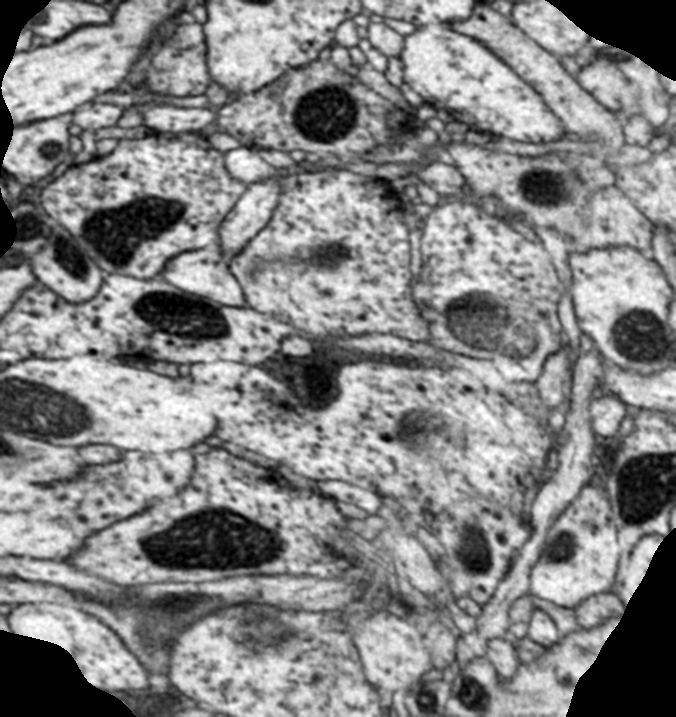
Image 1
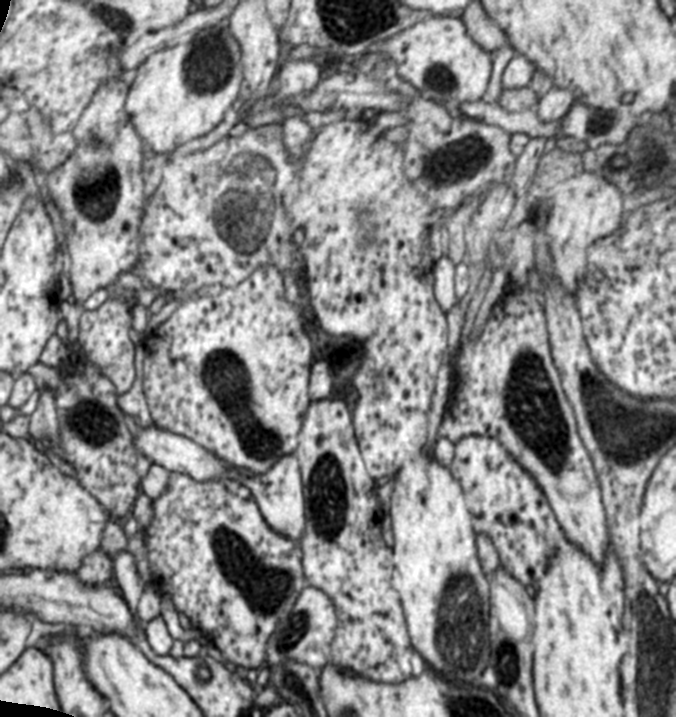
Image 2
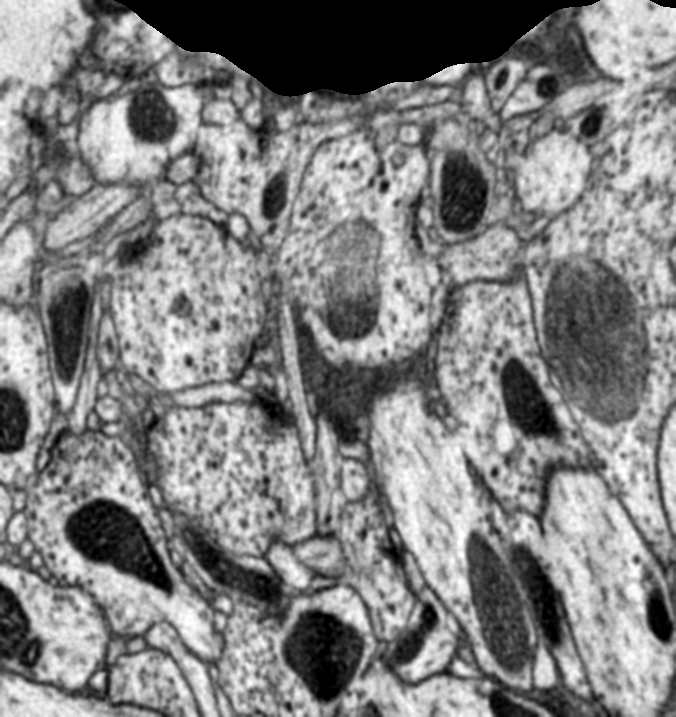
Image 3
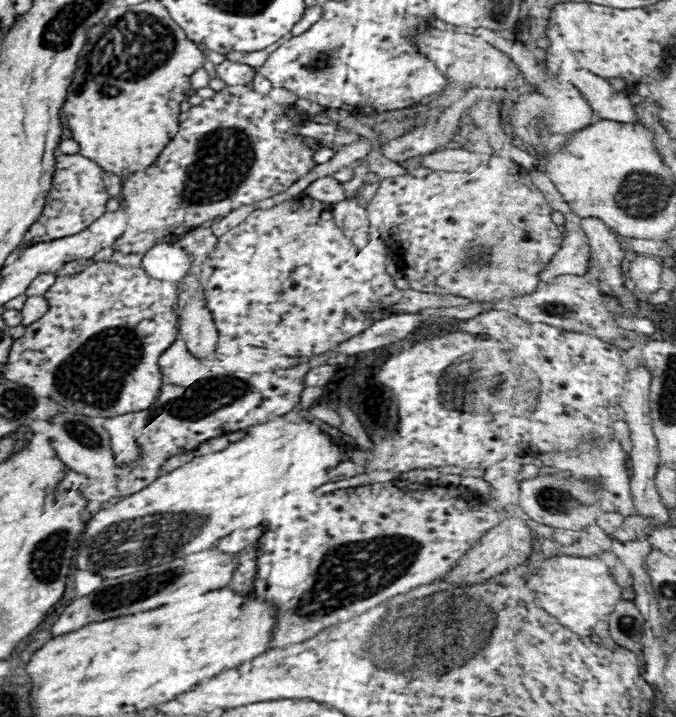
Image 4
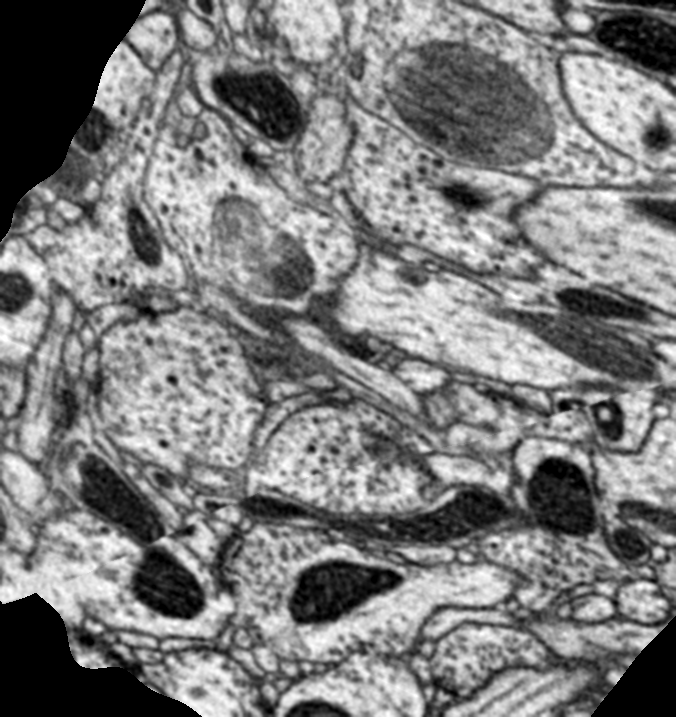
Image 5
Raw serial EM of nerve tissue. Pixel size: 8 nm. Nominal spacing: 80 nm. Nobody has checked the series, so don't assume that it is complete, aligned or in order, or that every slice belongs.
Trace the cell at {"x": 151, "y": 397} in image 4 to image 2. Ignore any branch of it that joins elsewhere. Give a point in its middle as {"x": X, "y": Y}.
{"x": 209, "y": 546}

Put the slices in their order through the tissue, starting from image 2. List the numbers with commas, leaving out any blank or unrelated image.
2, 1, 4, 3, 5

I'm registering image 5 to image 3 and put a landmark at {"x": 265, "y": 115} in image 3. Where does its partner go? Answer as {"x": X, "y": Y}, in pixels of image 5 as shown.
{"x": 83, "y": 209}

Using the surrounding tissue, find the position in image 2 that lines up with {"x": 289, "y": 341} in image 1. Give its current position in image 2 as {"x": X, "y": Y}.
{"x": 319, "y": 391}

